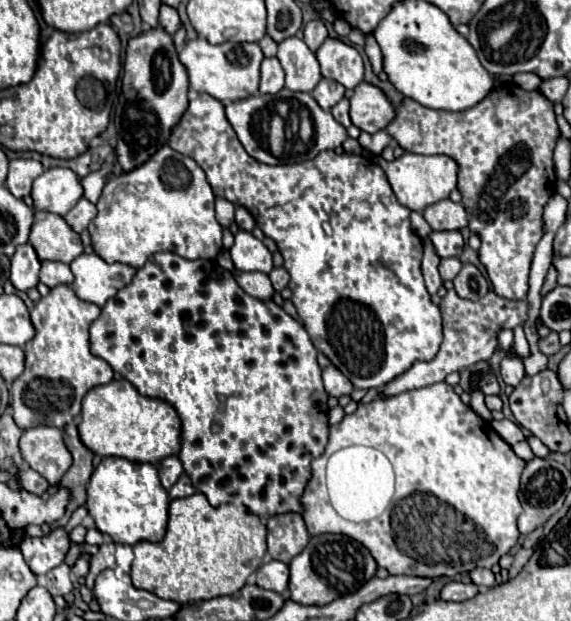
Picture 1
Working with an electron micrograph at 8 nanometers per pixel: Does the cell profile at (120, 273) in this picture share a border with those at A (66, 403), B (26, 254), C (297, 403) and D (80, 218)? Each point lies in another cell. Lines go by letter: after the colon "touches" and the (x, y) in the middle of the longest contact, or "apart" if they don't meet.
A: touches (83, 300)
B: apart
C: touches (119, 287)
D: apart

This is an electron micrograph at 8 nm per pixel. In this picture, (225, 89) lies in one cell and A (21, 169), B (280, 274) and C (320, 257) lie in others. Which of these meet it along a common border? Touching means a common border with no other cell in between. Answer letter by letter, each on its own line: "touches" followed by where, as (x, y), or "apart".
A: apart
B: apart
C: touches (211, 96)

